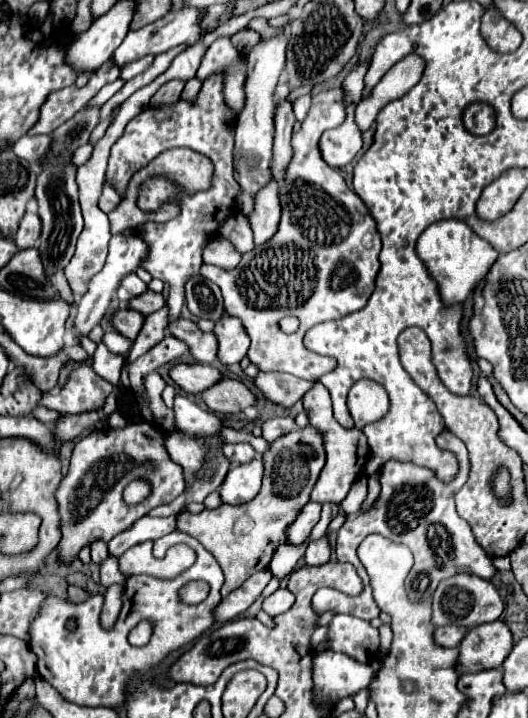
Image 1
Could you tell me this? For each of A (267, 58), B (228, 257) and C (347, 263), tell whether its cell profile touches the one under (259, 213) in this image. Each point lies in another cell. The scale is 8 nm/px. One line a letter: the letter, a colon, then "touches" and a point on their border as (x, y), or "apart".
A: touches (256, 196)
B: apart
C: touches (279, 221)

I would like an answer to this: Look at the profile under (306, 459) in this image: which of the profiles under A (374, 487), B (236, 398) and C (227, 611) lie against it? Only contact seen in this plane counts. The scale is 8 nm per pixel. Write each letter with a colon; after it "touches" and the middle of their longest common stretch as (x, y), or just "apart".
A: apart
B: apart
C: touches (236, 588)

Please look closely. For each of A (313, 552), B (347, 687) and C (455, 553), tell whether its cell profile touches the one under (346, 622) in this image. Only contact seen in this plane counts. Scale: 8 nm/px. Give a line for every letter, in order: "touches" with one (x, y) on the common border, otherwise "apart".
A: apart
B: touches (349, 656)
C: touches (353, 616)

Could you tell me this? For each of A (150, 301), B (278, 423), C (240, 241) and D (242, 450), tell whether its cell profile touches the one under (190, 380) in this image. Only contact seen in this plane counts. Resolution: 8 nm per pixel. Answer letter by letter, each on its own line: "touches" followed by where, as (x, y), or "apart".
A: apart
B: apart
C: apart
D: apart

